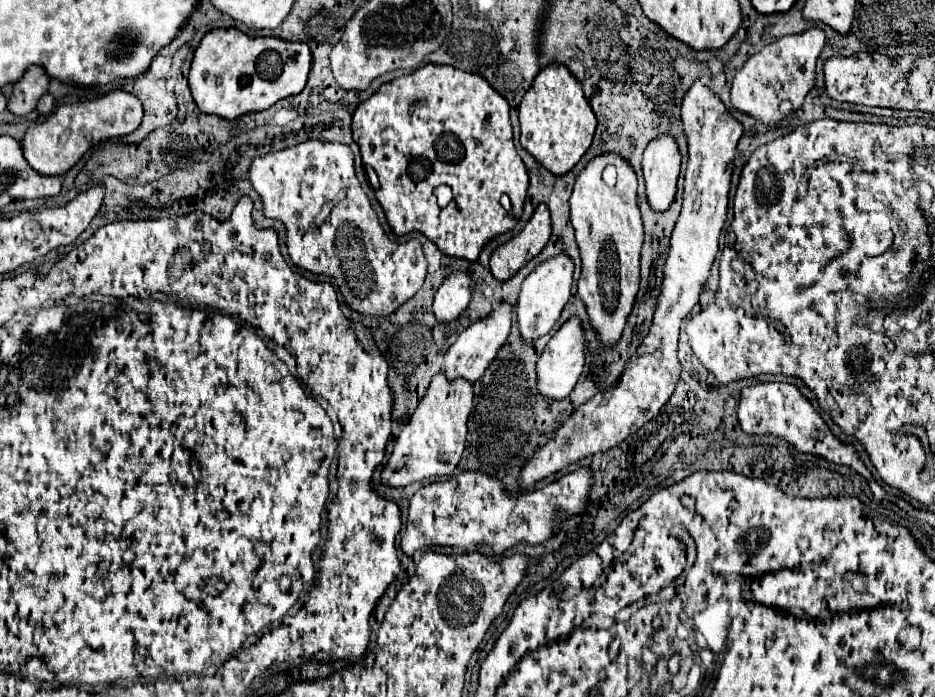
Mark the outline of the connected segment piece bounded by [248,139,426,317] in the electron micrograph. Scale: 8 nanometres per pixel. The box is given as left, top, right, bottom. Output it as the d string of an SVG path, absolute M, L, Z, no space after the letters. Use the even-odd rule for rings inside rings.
M308 139L298 145L270 151L266 155L256 155L248 167L248 177L264 203L264 217L280 219L284 223L288 233L286 245L292 263L310 273L330 277L352 311L374 317L388 317L422 287L426 277L426 257L422 253L420 241L412 239L408 243L394 243L386 237L376 211L372 209L370 199L362 191L354 173L354 155L348 145ZM326 203L332 205L330 215L316 229L312 229L314 221L322 217L322 207Z

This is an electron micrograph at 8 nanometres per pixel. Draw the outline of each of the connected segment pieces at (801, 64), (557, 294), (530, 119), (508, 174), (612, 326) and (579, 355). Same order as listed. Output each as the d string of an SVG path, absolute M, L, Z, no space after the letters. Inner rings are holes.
M812 27L800 35L792 35L792 37L782 37L780 41L774 41L774 43L768 43L760 53L752 55L746 65L740 69L740 73L734 77L732 81L732 89L730 89L730 101L732 101L732 107L758 119L760 123L764 125L772 125L772 123L778 123L782 121L784 117L788 117L792 111L800 109L804 97L810 93L810 89L814 87L816 83L816 61L824 49L824 31L818 29L818 27Z
M556 255L544 263L540 263L522 283L522 291L518 297L518 305L516 305L516 315L518 315L518 331L520 331L520 339L530 345L534 343L538 337L544 337L546 333L550 333L550 329L556 325L564 305L568 303L570 297L570 285L572 285L572 273L574 273L574 265L568 257L564 255Z
M550 65L542 69L540 75L536 75L532 89L528 89L528 93L524 95L518 111L522 147L556 177L566 175L582 159L594 139L594 111L588 105L584 91L580 89L580 81L572 79L564 65Z
M428 63L410 75L384 83L368 101L356 107L352 133L354 141L360 145L362 163L372 165L380 177L380 191L376 193L376 199L388 215L388 223L396 235L420 231L434 241L444 255L476 261L488 241L510 231L516 223L516 219L510 219L500 205L502 193L510 195L514 215L522 215L528 173L512 143L510 105L488 85L488 81L484 81L484 77L476 73L466 73L450 65ZM440 183L450 185L454 193L454 199L444 209L436 205L432 195L434 187Z
M600 155L578 175L570 197L570 221L582 257L578 297L602 347L614 347L624 331L640 289L640 249L644 241L640 209L636 203L636 173L618 155Z
M576 317L568 319L548 341L546 349L542 351L540 359L536 361L536 379L538 379L538 393L544 399L564 399L574 389L578 377L582 375L584 367L584 331Z

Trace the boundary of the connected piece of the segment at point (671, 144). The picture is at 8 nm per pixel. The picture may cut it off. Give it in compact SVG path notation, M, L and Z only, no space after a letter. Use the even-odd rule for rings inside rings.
M660 137L648 145L642 157L648 205L656 213L664 213L674 203L680 173L680 151L672 137Z

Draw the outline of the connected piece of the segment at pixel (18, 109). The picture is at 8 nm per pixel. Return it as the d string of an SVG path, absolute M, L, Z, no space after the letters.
M28 67L24 75L14 83L8 97L8 111L14 115L28 115L36 109L36 103L44 91L48 91L50 79L42 67Z

